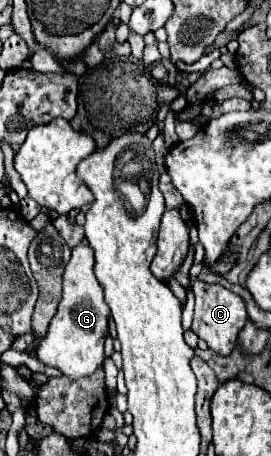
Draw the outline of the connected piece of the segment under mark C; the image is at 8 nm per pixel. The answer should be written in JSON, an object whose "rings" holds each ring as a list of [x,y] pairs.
{"rings":[[[194,281],[192,291],[196,297],[192,331],[208,343],[208,349],[212,349],[220,355],[230,355],[232,349],[236,347],[238,333],[242,331],[244,323],[248,321],[248,311],[246,311],[242,297],[228,291],[226,287],[218,285],[218,283],[204,283],[204,281]]]}

